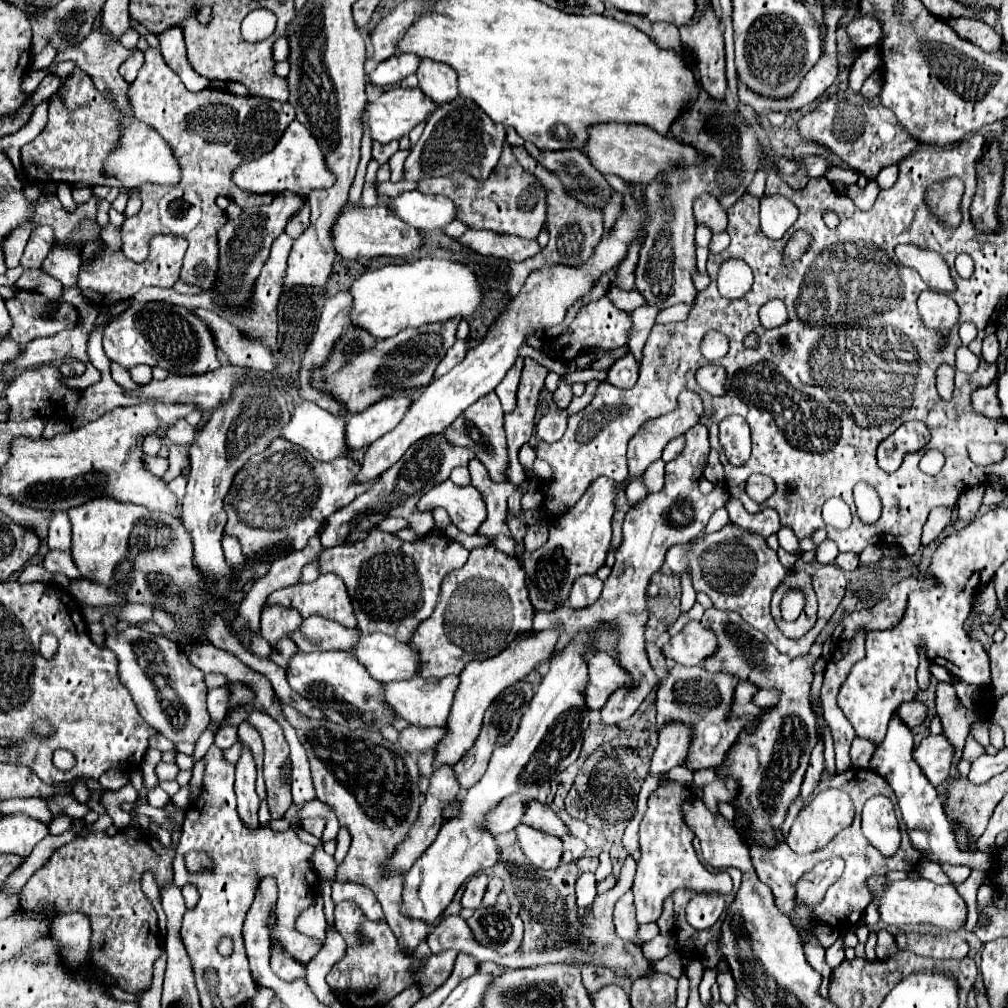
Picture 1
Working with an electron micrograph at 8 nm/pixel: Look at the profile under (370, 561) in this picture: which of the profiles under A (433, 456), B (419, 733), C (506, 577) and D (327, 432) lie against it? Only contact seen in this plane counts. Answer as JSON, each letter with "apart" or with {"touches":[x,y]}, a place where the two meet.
{"A":{"touches":[334,546]},"B":"apart","C":{"touches":[437,596]},"D":"apart"}

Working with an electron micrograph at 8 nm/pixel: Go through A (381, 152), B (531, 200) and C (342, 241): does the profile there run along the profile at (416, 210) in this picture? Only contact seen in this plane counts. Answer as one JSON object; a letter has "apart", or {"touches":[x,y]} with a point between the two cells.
{"A":"apart","B":{"touches":[444,196]},"C":{"touches":[404,221]}}

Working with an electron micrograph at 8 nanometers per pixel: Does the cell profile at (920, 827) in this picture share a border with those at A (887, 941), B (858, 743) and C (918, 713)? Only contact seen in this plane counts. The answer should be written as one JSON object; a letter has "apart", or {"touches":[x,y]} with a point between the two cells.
{"A":"apart","B":{"touches":[871,757]},"C":{"touches":[903,721]}}

